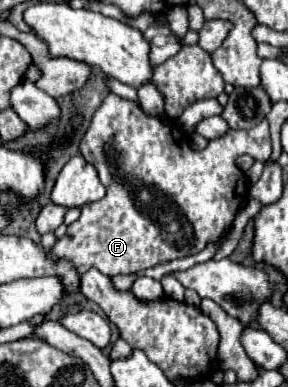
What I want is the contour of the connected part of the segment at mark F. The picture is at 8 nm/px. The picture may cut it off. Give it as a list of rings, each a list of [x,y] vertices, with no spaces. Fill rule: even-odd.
[[[182,46],[176,56],[160,64],[154,70],[154,84],[164,96],[168,116],[166,120],[146,116],[138,104],[132,104],[130,100],[124,100],[116,94],[108,94],[80,140],[82,156],[98,170],[100,180],[108,192],[102,200],[86,204],[82,208],[82,216],[68,226],[66,236],[60,238],[50,250],[52,258],[70,260],[80,274],[84,274],[88,268],[98,268],[106,276],[130,274],[196,254],[204,250],[206,244],[218,242],[222,236],[226,236],[228,230],[232,230],[234,216],[248,196],[248,182],[244,172],[236,166],[236,158],[240,154],[250,154],[260,162],[270,158],[272,148],[268,120],[262,120],[250,130],[230,130],[226,136],[222,136],[222,140],[212,140],[200,152],[192,150],[188,138],[178,130],[176,118],[184,112],[184,108],[224,92],[224,80],[220,72],[214,68],[210,54],[200,46]]]

